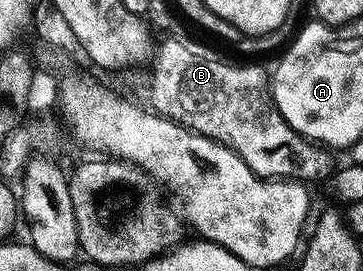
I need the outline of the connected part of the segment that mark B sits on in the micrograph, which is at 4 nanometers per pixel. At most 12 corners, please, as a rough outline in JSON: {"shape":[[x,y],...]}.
{"shape":[[168,38],[151,111],[263,179],[323,182],[333,153],[295,132],[270,72]]}

